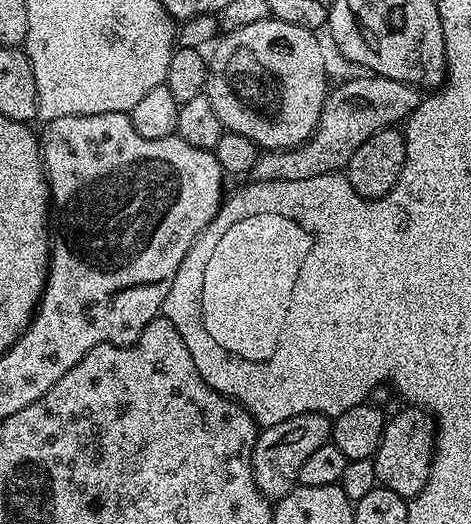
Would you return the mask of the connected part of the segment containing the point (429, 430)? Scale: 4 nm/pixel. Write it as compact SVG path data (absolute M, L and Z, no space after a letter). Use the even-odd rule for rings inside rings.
M404 406L384 425L382 442L371 462L376 471L379 487L394 490L394 494L411 498L426 486L430 470L434 467L432 454L436 446L436 426L431 416L422 408Z

